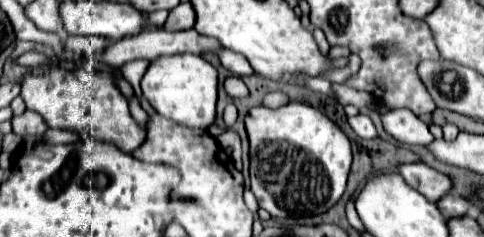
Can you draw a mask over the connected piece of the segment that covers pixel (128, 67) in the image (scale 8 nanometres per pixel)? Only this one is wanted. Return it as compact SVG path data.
M148 61L124 63L124 67L122 67L122 75L124 75L124 77L126 77L126 81L131 84L134 94L137 96L139 101L143 97L140 87L140 79L142 79L142 75L144 75L146 67L148 67Z

